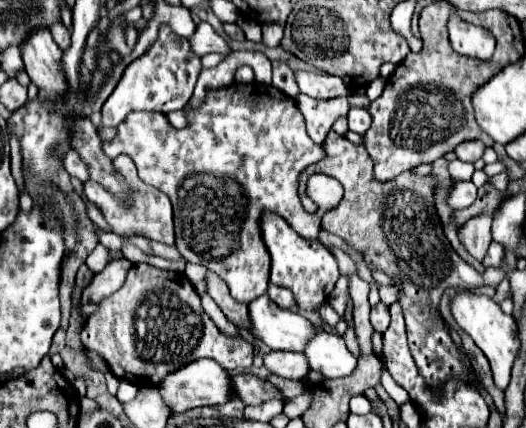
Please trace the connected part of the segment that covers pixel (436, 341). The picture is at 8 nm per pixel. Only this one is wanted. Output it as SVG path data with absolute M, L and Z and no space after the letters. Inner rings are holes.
M336 131L328 133L324 141L324 151L326 155L322 161L306 167L300 173L298 193L304 209L310 213L317 210L317 205L306 194L306 184L310 175L324 173L338 179L344 185L344 199L336 209L324 213L322 229L342 237L364 257L370 271L374 267L382 269L394 281L392 285L398 287L398 301L406 317L410 353L420 375L424 377L424 381L428 381L428 389L436 393L442 389L440 385L448 377L462 377L472 389L476 389L484 397L490 409L496 409L492 405L490 395L476 381L472 369L462 361L462 351L452 341L450 329L438 313L440 295L446 287L452 287L452 279L446 271L462 271L462 287L468 289L482 287L484 281L480 273L476 273L464 259L458 257L450 243L446 253L446 237L434 207L434 177L416 177L414 173L406 171L390 179L388 183L380 183L374 177L372 159L366 157L366 147L350 143Z

